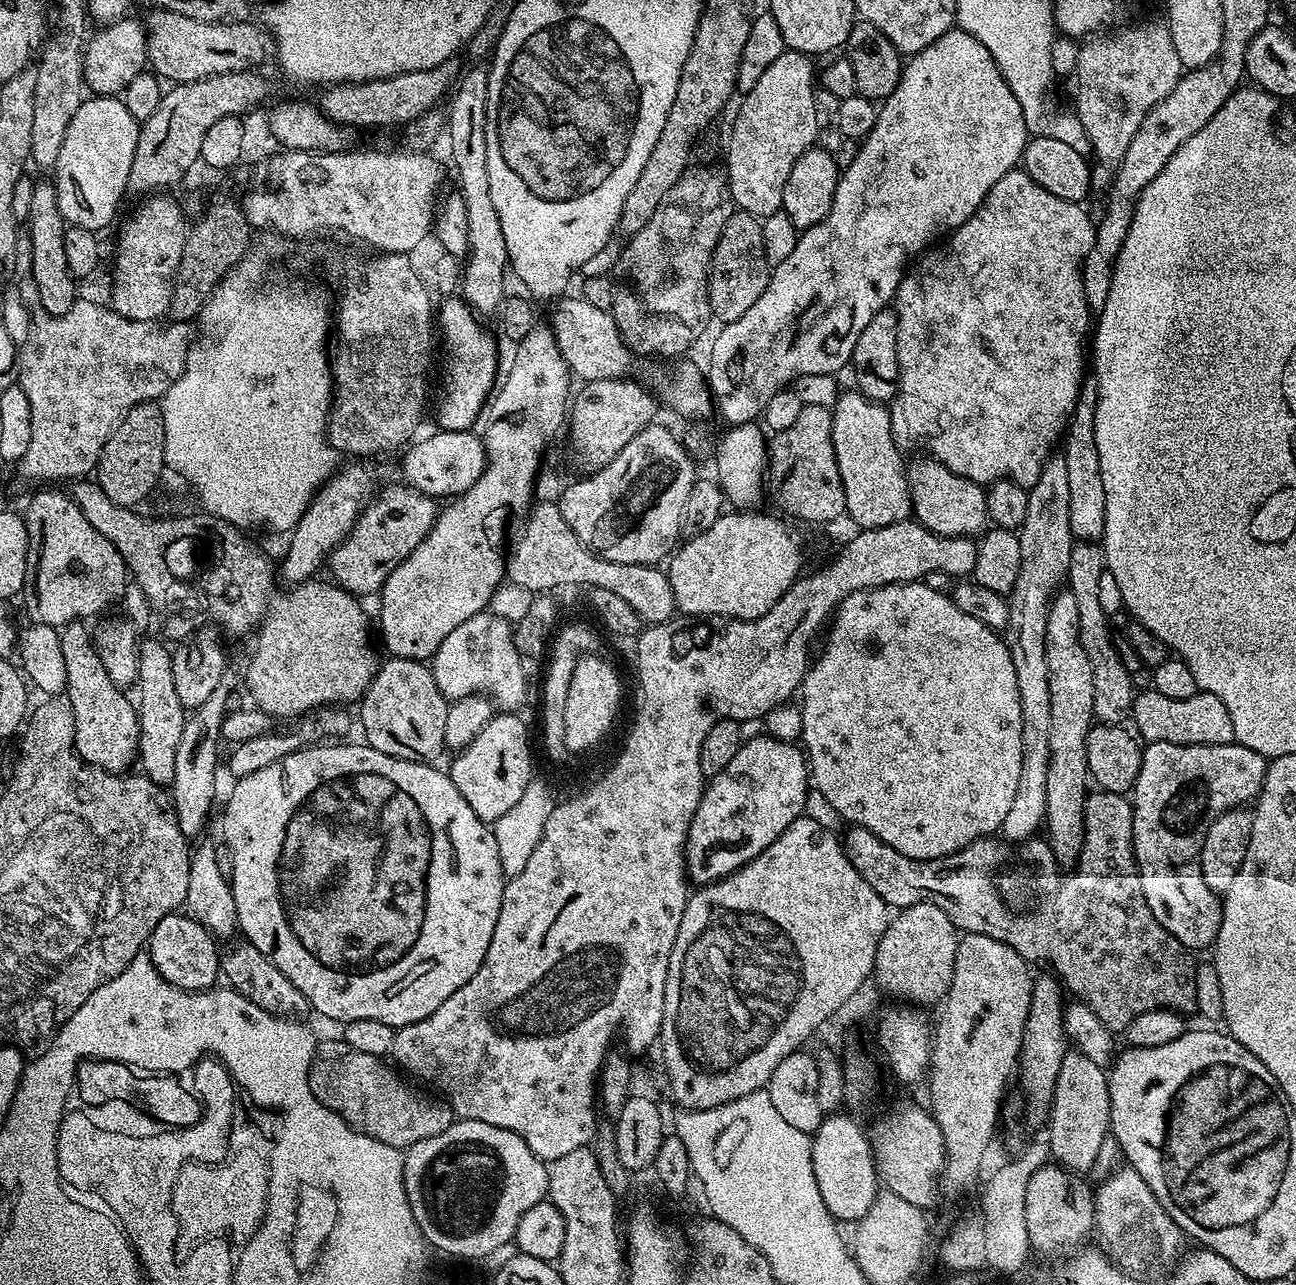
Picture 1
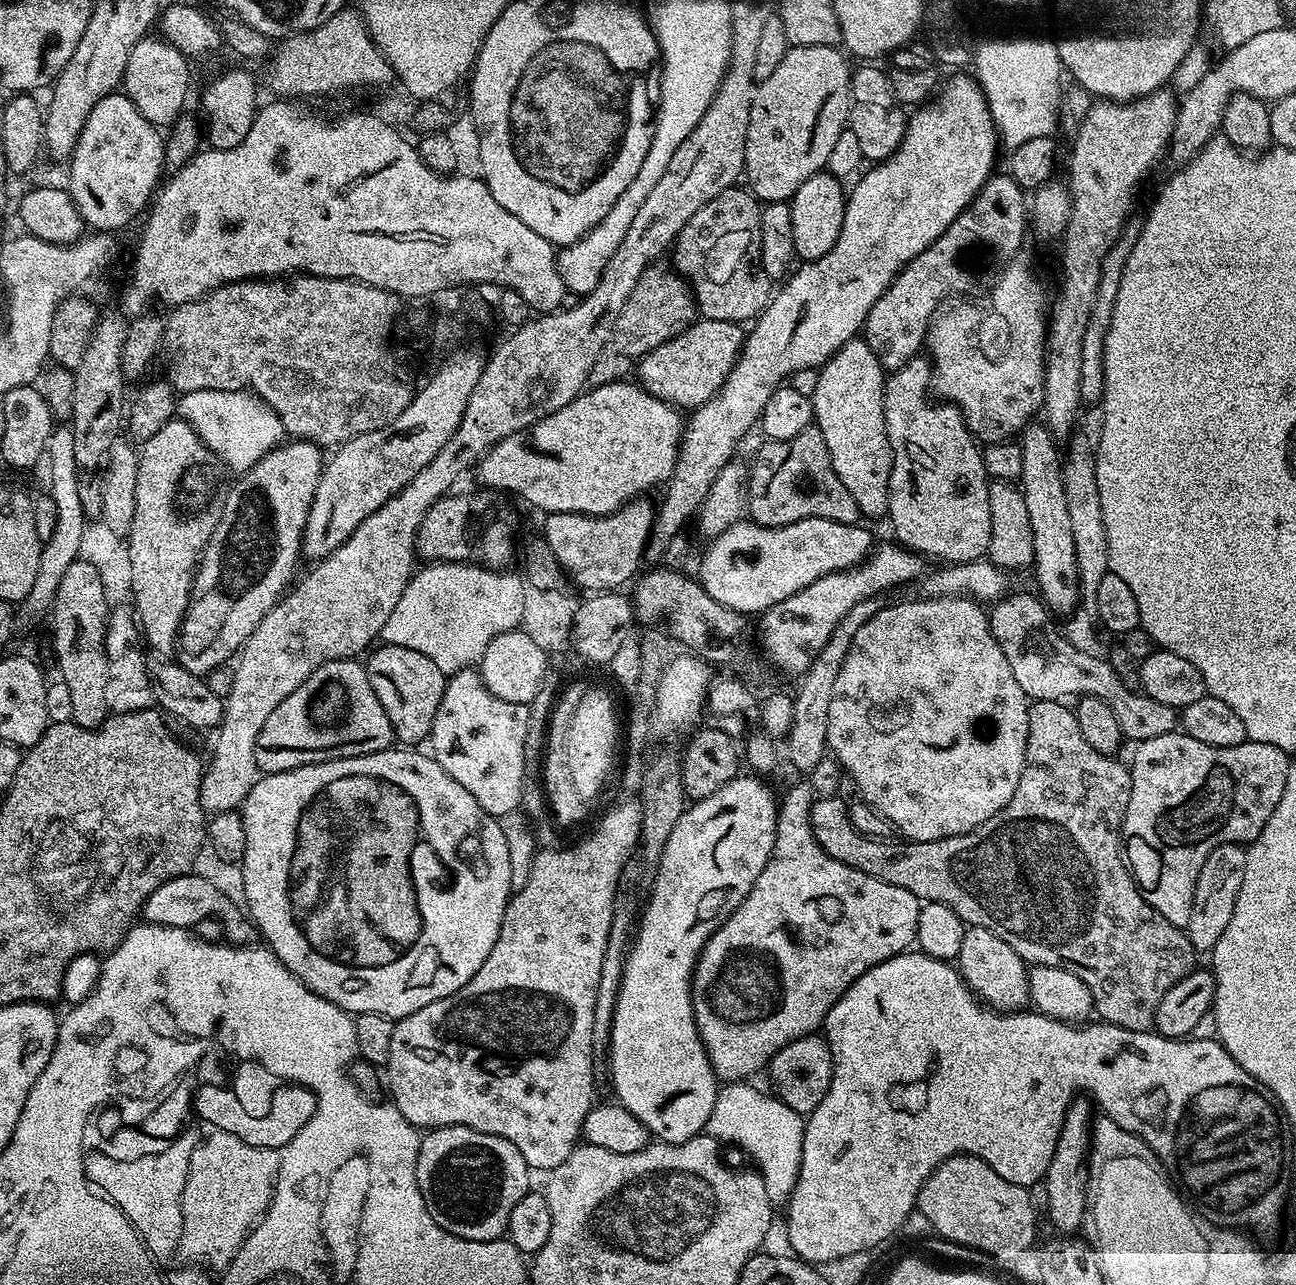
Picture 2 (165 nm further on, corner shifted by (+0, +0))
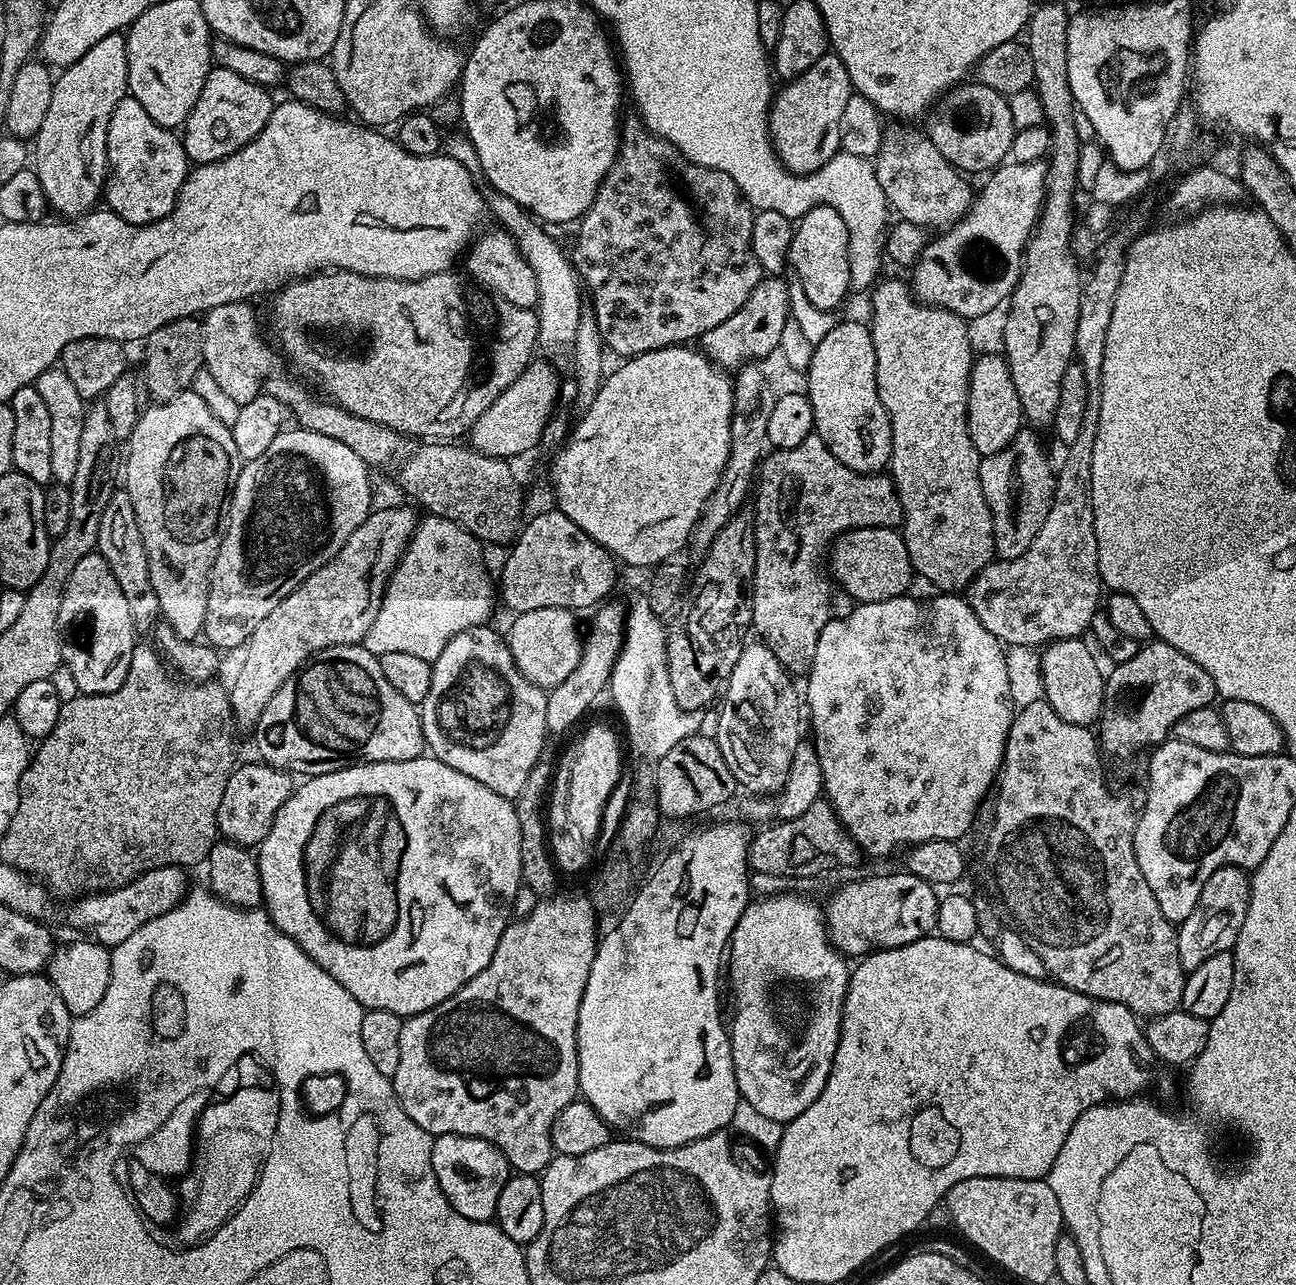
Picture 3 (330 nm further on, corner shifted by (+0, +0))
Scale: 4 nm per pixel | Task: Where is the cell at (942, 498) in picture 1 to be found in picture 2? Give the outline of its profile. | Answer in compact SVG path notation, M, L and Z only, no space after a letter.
M920 354L885 379L884 417L892 451L886 520L892 523L895 543L901 548L919 552L925 558L944 560L940 562L945 565L973 564L987 557L990 546L990 477L984 469L981 445L968 429L964 415L951 402L932 404L931 388L932 365Z

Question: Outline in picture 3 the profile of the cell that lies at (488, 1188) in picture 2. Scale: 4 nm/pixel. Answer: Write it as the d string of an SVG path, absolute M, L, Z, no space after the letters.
M446 1134L438 1136L432 1142L432 1165L442 1186L442 1194L462 1214L462 1218L471 1220L492 1220L498 1206L498 1194L506 1186L510 1175L510 1165L506 1157L490 1142L473 1136Z

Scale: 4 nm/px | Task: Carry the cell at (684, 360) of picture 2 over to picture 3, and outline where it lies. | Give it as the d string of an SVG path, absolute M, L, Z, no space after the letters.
M763 277L739 310L700 337L699 347L710 361L725 370L734 370L752 360L767 358L780 345L782 329L790 319L789 307L785 279Z

